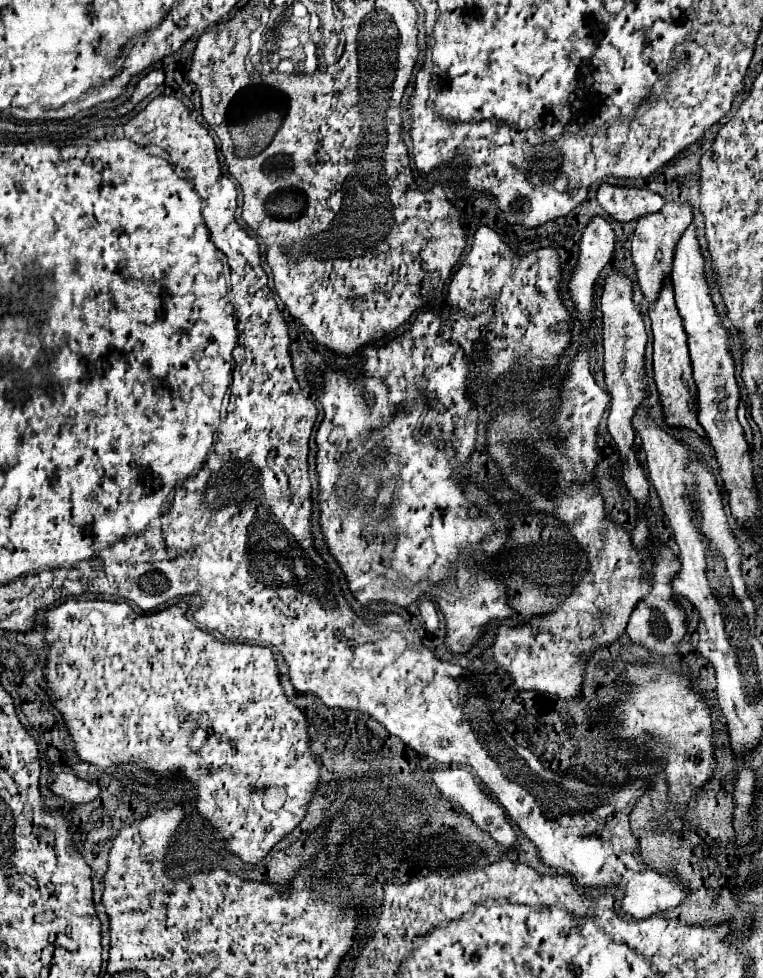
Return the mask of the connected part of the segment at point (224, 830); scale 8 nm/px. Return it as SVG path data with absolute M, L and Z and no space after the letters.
M68 600L60 606L46 612L46 642L50 646L48 652L48 694L56 702L56 708L62 712L68 730L72 734L76 754L92 762L96 766L108 768L114 762L146 762L146 766L154 772L166 772L166 770L182 770L188 778L196 782L198 788L198 812L210 820L214 828L218 828L218 838L224 838L228 844L226 848L234 854L238 854L244 862L260 862L262 856L284 836L288 834L304 816L306 804L312 798L312 792L316 788L316 780L320 776L318 760L308 750L308 734L306 734L306 716L288 702L288 698L282 692L282 686L278 682L278 666L274 660L274 654L268 647L222 642L200 630L194 622L186 618L188 604L180 602L176 606L168 606L162 612L146 614L136 612L126 602L106 602L106 600Z

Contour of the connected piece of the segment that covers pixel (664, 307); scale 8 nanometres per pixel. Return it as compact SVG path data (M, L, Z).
M664 278L658 298L650 304L650 320L654 334L654 378L664 406L668 424L686 426L696 430L700 436L706 436L696 420L696 384L692 380L692 366L686 346L686 330L682 328L682 318L674 302L674 286L670 278Z

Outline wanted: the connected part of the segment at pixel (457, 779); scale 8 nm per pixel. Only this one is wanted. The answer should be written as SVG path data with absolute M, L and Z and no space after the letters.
M446 768L446 770L438 770L434 774L430 774L428 780L434 780L438 792L444 796L444 798L450 798L454 802L458 802L470 816L472 820L486 832L490 832L490 836L494 840L498 840L500 844L504 846L514 846L518 844L518 836L514 832L514 828L510 826L510 822L506 822L506 814L504 814L504 808L496 802L492 802L478 786L478 780L468 772L468 770L462 770L462 768Z

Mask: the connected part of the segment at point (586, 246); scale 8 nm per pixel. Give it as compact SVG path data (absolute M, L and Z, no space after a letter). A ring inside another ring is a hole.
M594 216L590 218L590 222L584 228L584 234L578 242L580 252L578 252L578 264L574 266L574 270L570 272L567 281L567 287L570 292L570 298L574 302L574 308L578 312L578 320L582 326L582 332L588 332L590 322L592 322L592 284L598 278L600 270L610 262L612 258L612 250L614 250L614 230L612 226L602 218L602 216Z

